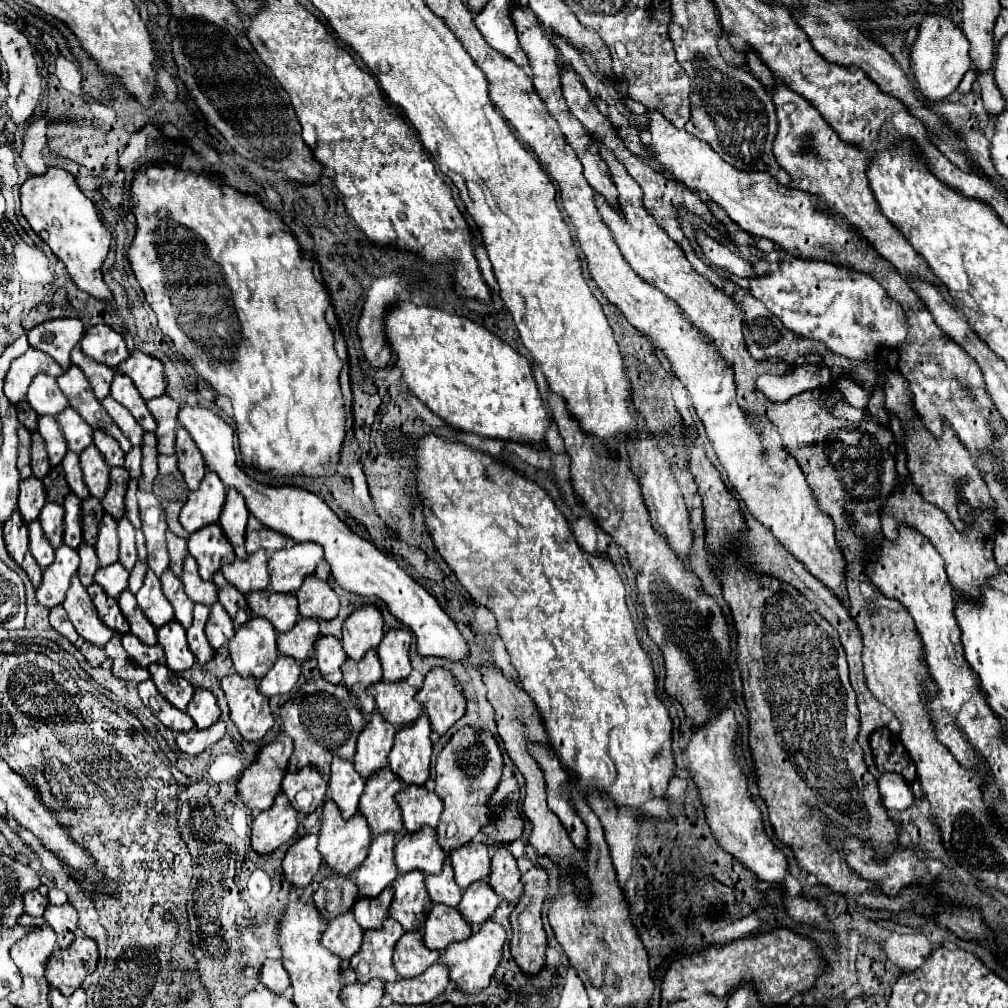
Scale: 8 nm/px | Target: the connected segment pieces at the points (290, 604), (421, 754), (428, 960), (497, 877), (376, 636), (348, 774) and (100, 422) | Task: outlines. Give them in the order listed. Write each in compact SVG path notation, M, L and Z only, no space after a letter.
M271 589L251 591L245 595L247 605L255 617L265 617L273 623L275 631L285 633L297 625L299 609L293 593L275 593Z
M423 715L415 723L399 729L389 753L389 769L409 785L425 785L431 765L431 725Z
M419 931L405 933L401 941L397 941L393 951L393 965L399 977L411 979L421 975L427 967L431 967L439 959L439 951L425 949L425 943L421 941Z
M499 847L495 851L491 861L491 875L487 881L495 889L495 893L499 893L501 899L507 899L511 903L519 901L523 893L521 873L517 869L515 857L509 853L507 847Z
M375 605L357 609L343 625L343 649L349 659L361 661L383 639L383 617Z
M333 757L331 777L329 777L329 789L331 789L329 797L333 803L337 803L345 819L357 813L363 787L365 787L365 779L355 771L353 763L341 757Z
M71 365L61 377L57 377L57 383L59 389L65 393L65 397L69 399L69 405L83 417L87 425L91 425L93 429L103 429L105 433L109 433L119 441L125 453L129 453L131 449L129 439L121 433L121 429L117 429L117 425L101 407L101 403L93 397L93 391L89 389L89 381L81 373L81 369L77 369L77 365Z

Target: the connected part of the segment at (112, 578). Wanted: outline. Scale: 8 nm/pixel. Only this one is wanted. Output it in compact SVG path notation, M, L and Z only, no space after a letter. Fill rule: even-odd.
M121 563L99 567L95 573L95 583L101 585L103 591L113 599L117 599L119 593L127 589L127 579L129 579L129 571Z

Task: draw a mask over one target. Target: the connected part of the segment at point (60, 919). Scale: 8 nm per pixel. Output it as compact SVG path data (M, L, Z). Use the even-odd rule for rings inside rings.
M65 903L65 905L47 905L43 917L55 929L57 945L61 949L67 949L71 945L73 937L75 937L73 933L77 929L77 921L79 921L77 909L71 903Z

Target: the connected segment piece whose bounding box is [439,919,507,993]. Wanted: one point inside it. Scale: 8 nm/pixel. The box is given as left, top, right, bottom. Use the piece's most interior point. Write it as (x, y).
(471, 963)

